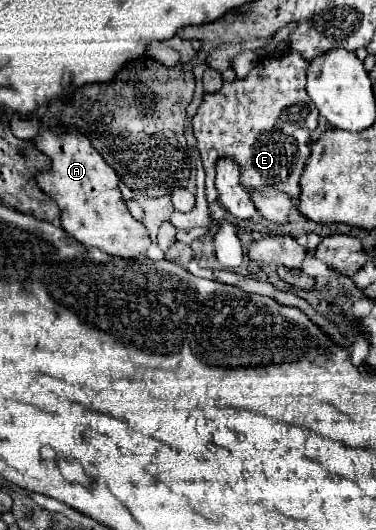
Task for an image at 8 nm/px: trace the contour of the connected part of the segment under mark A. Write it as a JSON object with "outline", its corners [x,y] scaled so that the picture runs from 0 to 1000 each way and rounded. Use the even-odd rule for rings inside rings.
{"outline":[[[112,242],[96,279],[138,302],[133,321],[96,328],[101,351],[160,389],[165,430],[191,449],[229,468],[266,468],[271,475],[314,487],[362,487],[388,479],[404,460],[394,434],[335,396],[330,374],[314,358],[314,328],[282,313],[277,298],[239,275],[234,260],[202,245],[186,245],[186,253],[149,253],[133,242]]]}

